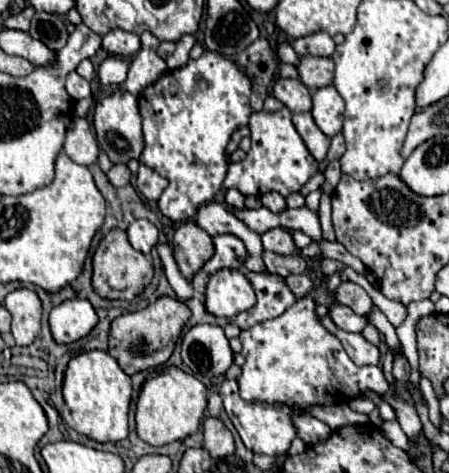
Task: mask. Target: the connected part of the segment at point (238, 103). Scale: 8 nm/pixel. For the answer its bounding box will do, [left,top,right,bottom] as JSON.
[138,50,252,222]

